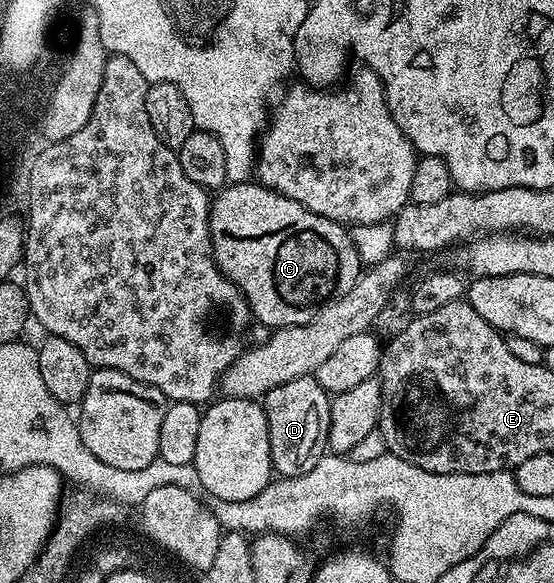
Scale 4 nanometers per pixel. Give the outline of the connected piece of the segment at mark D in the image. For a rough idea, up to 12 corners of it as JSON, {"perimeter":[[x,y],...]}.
{"perimeter":[[312,375],[261,398],[273,472],[326,456],[331,394]]}

